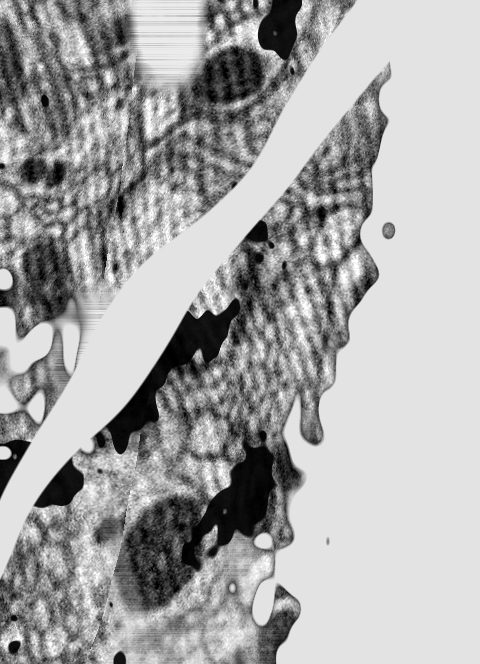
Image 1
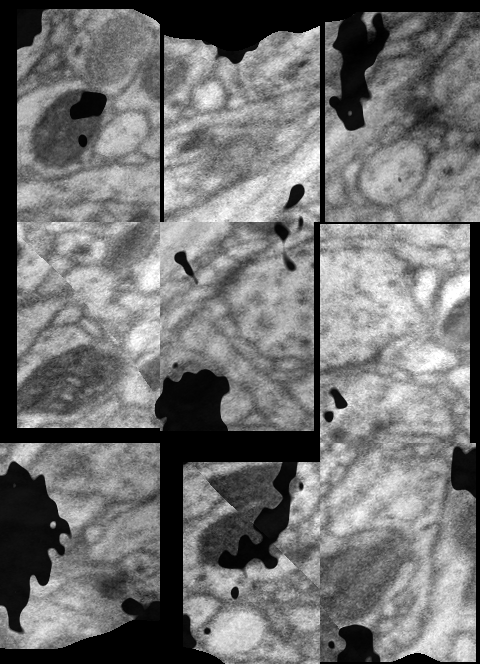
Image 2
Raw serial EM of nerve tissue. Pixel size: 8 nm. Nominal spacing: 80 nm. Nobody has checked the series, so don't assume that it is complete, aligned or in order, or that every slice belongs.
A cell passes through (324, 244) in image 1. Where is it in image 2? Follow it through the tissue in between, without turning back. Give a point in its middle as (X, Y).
(394, 170)

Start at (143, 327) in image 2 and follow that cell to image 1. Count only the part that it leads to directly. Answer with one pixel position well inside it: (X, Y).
(212, 435)

